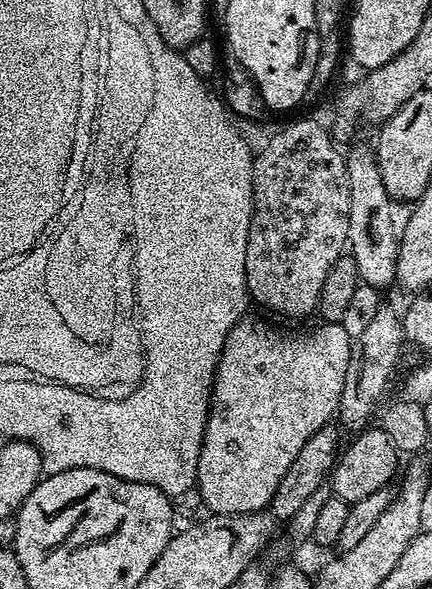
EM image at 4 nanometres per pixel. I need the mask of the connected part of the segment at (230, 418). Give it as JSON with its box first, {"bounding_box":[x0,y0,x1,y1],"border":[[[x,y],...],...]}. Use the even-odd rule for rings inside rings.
{"bounding_box":[195,319,353,513],"border":[[[244,319],[233,326],[225,339],[219,362],[215,368],[215,379],[211,383],[211,409],[207,412],[201,455],[197,459],[197,475],[195,476],[197,494],[199,493],[207,511],[211,513],[255,513],[271,504],[273,495],[277,491],[277,483],[285,479],[285,471],[289,471],[293,459],[297,459],[297,451],[301,451],[301,447],[305,447],[305,443],[309,443],[309,439],[317,431],[328,428],[338,414],[342,391],[349,385],[347,368],[350,370],[352,365],[353,339],[341,323],[319,323],[316,329],[278,329],[277,326],[270,325],[267,321]]]}

